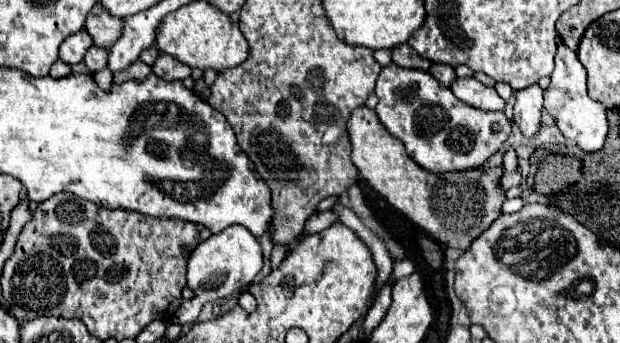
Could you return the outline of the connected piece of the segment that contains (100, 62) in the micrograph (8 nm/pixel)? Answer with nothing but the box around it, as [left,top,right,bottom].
[84,45,108,73]

